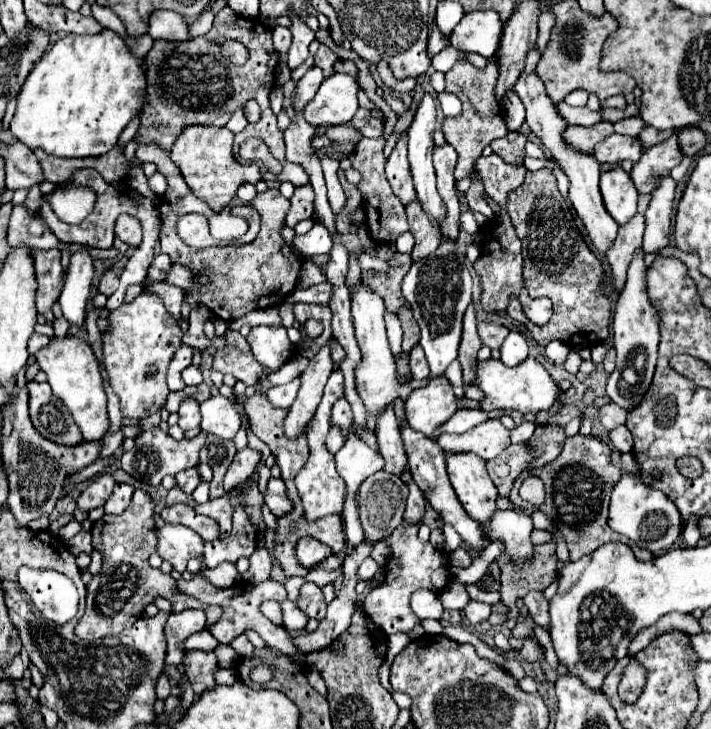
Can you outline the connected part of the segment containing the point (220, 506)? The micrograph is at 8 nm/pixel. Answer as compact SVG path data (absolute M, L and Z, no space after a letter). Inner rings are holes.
M224 495L220 499L216 499L216 501L196 505L194 511L200 513L200 515L206 515L206 517L212 517L220 525L220 539L230 535L230 531L232 531L232 513L234 513L232 497Z

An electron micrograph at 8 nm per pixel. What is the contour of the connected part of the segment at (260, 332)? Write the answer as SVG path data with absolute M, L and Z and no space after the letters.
M252 327L246 341L250 343L258 363L272 371L280 369L288 361L288 357L296 355L296 349L288 339L284 327Z

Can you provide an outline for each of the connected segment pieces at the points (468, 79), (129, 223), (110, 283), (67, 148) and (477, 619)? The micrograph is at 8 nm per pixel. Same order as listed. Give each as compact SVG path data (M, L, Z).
M490 59L490 63L484 69L476 69L468 61L458 61L448 73L446 73L446 91L454 93L462 101L462 115L454 119L444 119L442 133L446 137L446 143L452 145L458 153L458 165L456 165L456 179L468 177L468 173L474 173L474 163L482 155L482 149L490 145L490 141L504 137L508 133L504 113L494 97L494 85L496 85L496 73L498 67Z
M120 215L116 221L116 237L122 239L130 247L138 247L142 243L140 221L130 215Z
M106 271L104 277L100 279L100 285L98 285L98 291L104 293L104 295L112 295L116 291L116 275L112 271Z
M106 29L100 35L66 35L58 39L46 57L34 65L26 77L18 97L14 117L10 121L12 135L28 149L42 149L54 157L94 157L108 153L130 119L146 103L146 77L142 61L134 59L114 31Z
M470 601L470 603L466 605L464 613L466 613L466 617L468 617L468 621L470 621L470 623L482 623L482 621L486 621L486 619L490 617L490 613L492 613L492 607L490 607L488 603Z

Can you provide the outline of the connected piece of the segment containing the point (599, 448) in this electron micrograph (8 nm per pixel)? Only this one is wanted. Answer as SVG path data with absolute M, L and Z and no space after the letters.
M580 433L574 437L566 437L560 457L554 459L550 465L534 469L532 475L538 475L546 485L546 501L540 509L558 527L562 539L568 545L570 561L578 561L580 557L590 555L594 549L610 541L620 541L630 545L636 559L640 561L654 559L650 551L644 549L640 551L636 545L632 545L632 541L614 533L606 523L610 491L620 477L620 469L616 469L610 463L610 447L604 441L596 439L594 435L580 435Z

